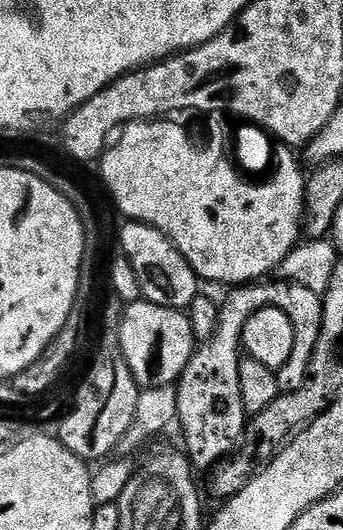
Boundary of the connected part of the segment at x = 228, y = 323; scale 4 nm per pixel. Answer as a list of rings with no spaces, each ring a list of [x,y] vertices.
[[[255,281],[231,290],[234,292],[227,297],[226,303],[224,299],[221,304],[214,336],[195,350],[184,373],[178,378],[176,423],[179,428],[182,426],[182,439],[186,442],[184,451],[195,468],[210,469],[221,463],[239,446],[245,434],[248,416],[240,392],[241,340],[243,325],[260,308],[280,308],[282,312],[288,313],[288,321],[292,321],[292,354],[278,372],[275,372],[279,392],[281,394],[295,392],[304,383],[308,365],[311,363],[312,349],[316,349],[316,341],[320,337],[320,325],[324,321],[322,296],[312,293],[312,289],[304,289],[304,285],[299,283],[270,282]]]

